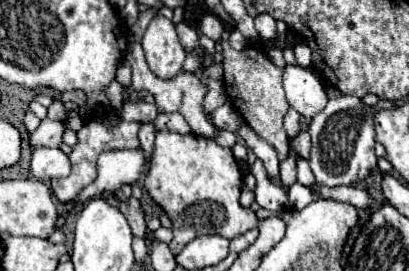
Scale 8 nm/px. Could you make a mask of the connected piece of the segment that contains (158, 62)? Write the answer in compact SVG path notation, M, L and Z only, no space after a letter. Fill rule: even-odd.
M155 17L147 33L143 35L143 51L149 69L159 79L173 79L183 73L183 61L187 57L185 47L175 33L175 25L165 17Z

